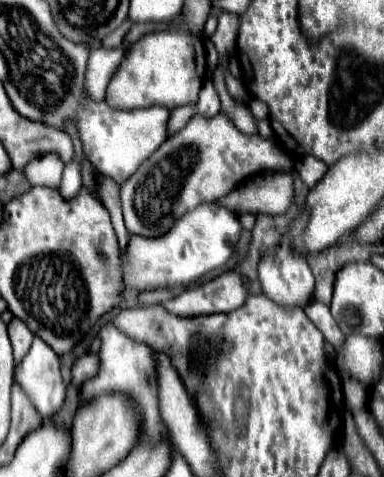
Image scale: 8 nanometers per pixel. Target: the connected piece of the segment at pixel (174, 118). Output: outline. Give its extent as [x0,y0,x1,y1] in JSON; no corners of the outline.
[167,106,195,136]

